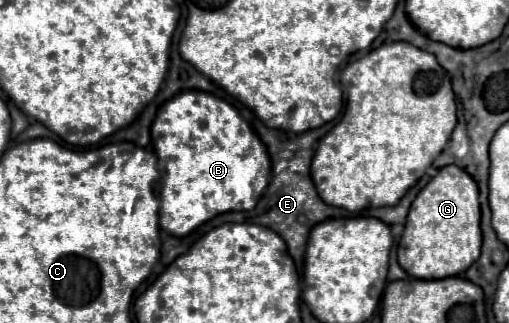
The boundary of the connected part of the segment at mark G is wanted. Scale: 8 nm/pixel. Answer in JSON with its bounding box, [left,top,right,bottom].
[397,166,481,280]

